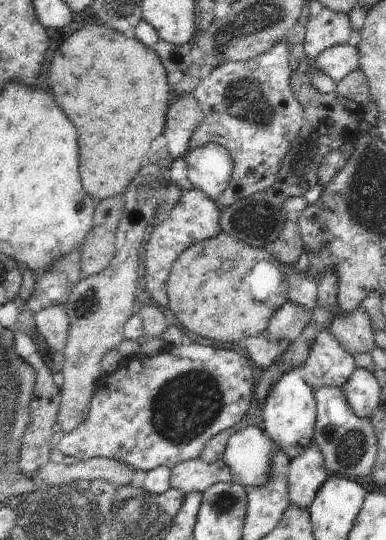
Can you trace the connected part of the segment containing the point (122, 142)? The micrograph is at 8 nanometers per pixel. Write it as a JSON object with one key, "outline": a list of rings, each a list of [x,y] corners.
{"outline":[[[87,25],[71,35],[53,55],[49,85],[57,105],[79,133],[80,179],[85,192],[97,201],[125,193],[143,167],[151,143],[164,133],[166,114],[173,101],[171,86],[159,55],[141,41],[103,25]]]}

